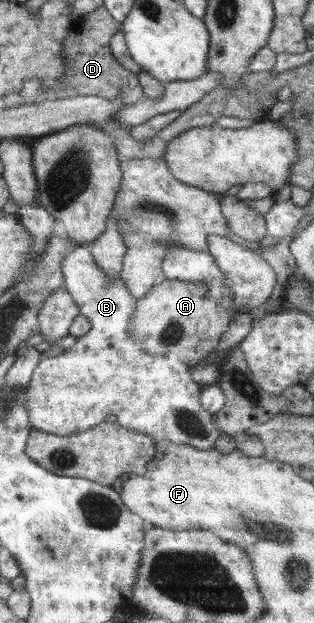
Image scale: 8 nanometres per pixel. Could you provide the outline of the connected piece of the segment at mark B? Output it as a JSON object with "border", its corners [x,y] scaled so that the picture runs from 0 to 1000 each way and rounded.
{"border":[[[277,395],[229,400],[194,421],[204,462],[229,474],[252,499],[287,517],[287,530],[226,560],[185,571],[134,571],[89,616],[83,655],[108,689],[185,700],[283,689],[318,681],[344,668],[369,668],[369,677],[408,690],[449,693],[497,711],[538,706],[554,713],[599,713],[631,722],[675,722],[697,709],[704,690],[675,665],[643,655],[634,636],[640,618],[608,605],[608,591],[554,570],[478,568],[424,539],[420,502],[433,501],[433,478],[420,475],[385,443],[354,449],[306,424]]]}

